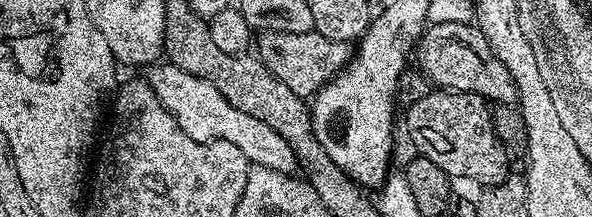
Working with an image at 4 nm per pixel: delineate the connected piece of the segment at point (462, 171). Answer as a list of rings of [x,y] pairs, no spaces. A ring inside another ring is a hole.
[[[435,88],[430,94],[422,96],[421,100],[406,107],[407,130],[411,133],[412,144],[419,149],[416,151],[422,157],[433,160],[433,164],[444,170],[448,178],[452,180],[472,178],[473,181],[480,182],[479,186],[483,188],[498,186],[507,179],[509,169],[507,169],[507,150],[503,147],[498,132],[495,131],[495,118],[491,115],[490,109],[492,110],[492,107],[487,99],[476,94]]]

